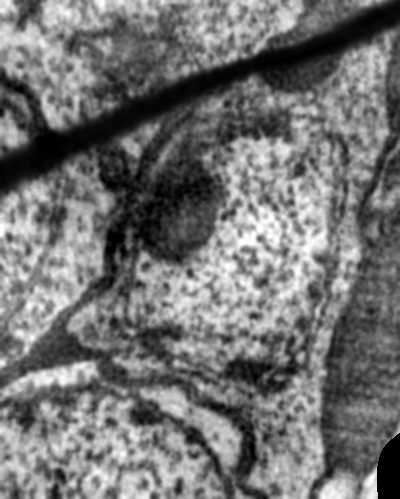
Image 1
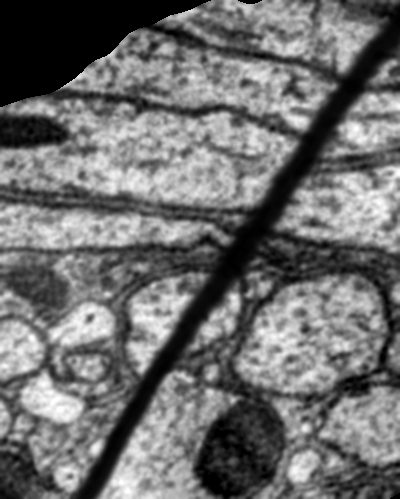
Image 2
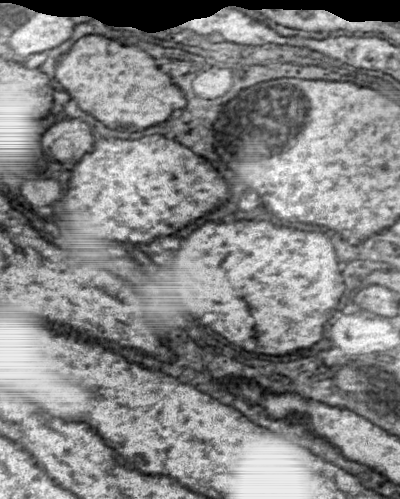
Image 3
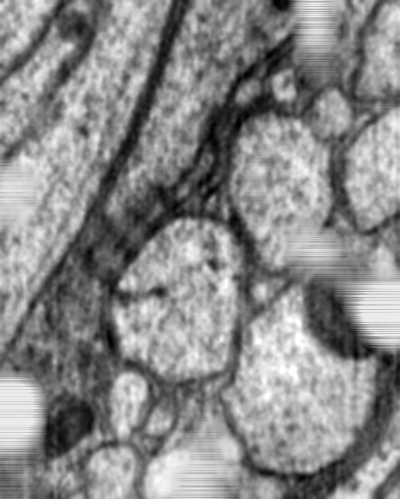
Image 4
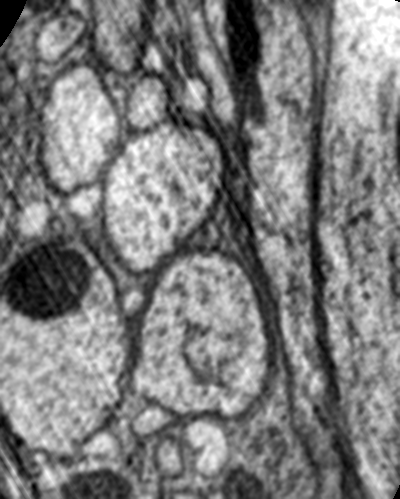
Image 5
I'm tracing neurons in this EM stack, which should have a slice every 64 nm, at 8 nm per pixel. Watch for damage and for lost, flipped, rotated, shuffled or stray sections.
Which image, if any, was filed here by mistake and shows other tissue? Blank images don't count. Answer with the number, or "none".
1

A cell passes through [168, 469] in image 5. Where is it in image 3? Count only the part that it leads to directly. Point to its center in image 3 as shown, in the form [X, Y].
[378, 298]

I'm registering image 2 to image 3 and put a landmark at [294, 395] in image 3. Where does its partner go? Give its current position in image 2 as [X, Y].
[118, 242]

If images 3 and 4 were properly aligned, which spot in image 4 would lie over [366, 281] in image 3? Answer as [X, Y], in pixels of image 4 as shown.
[183, 404]

